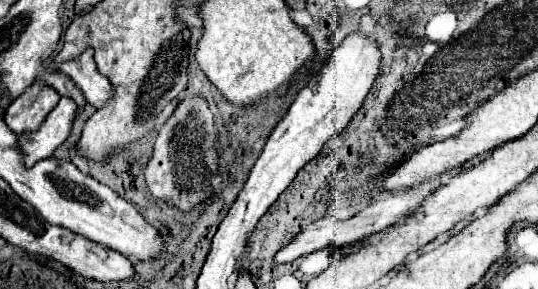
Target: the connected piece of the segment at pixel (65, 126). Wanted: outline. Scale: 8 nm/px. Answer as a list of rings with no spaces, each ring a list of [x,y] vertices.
[[[60,98],[58,106],[48,112],[46,120],[34,132],[18,134],[18,148],[22,148],[26,166],[34,166],[38,160],[50,158],[52,152],[70,136],[76,104],[70,98]]]

